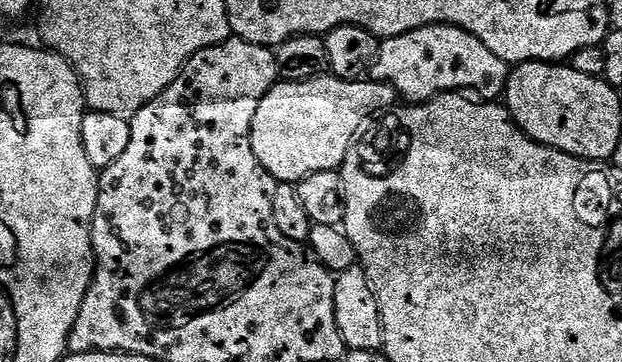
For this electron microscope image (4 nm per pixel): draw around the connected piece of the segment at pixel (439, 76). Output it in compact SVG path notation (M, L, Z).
M442 24L426 26L420 30L405 32L401 36L384 38L378 45L379 55L374 55L373 58L373 74L380 78L378 79L380 83L388 82L388 84L383 84L390 87L396 95L399 93L401 97L408 98L406 100L408 103L428 102L429 99L439 94L452 92L474 92L483 100L499 100L504 97L509 63L493 56L493 52L489 52L489 48L485 48L485 44L481 44L481 40L477 40L477 36L473 36L468 30Z

